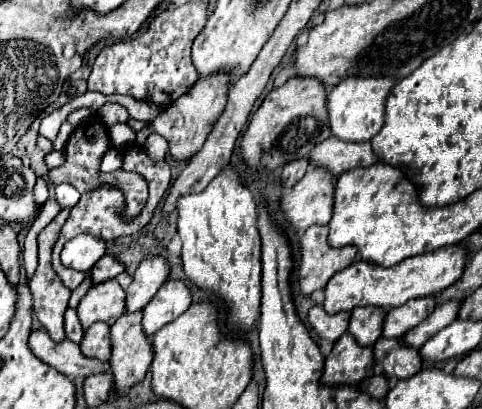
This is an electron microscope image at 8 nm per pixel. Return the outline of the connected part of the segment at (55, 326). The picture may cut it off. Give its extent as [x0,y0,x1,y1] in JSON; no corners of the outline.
[30,207,84,343]

